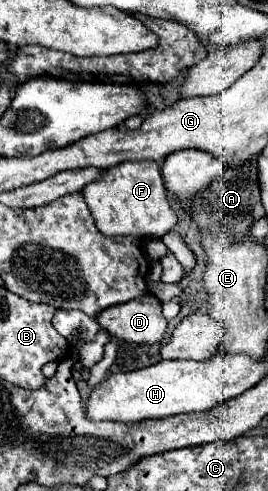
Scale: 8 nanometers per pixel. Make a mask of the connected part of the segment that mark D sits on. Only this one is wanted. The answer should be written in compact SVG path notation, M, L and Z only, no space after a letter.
M143 295L143 299L103 309L95 319L111 337L127 343L157 343L167 329L167 319L161 315L161 303L153 295Z

